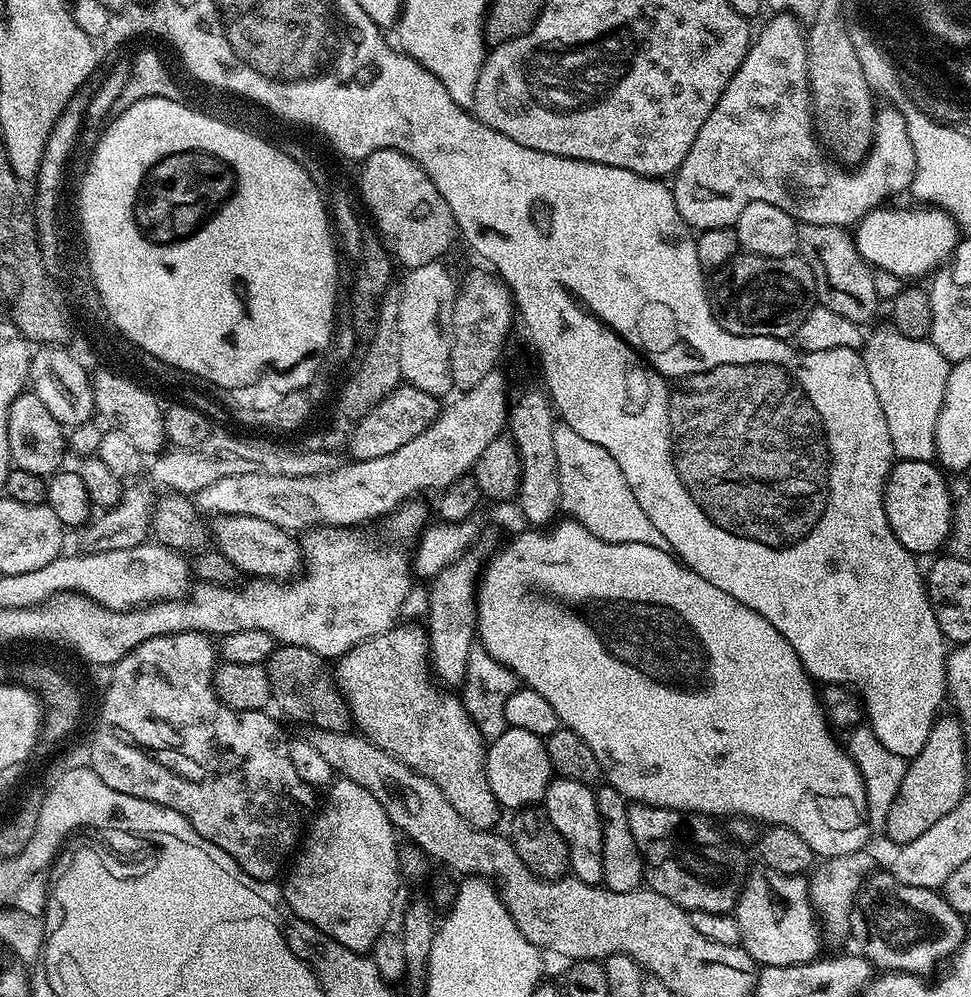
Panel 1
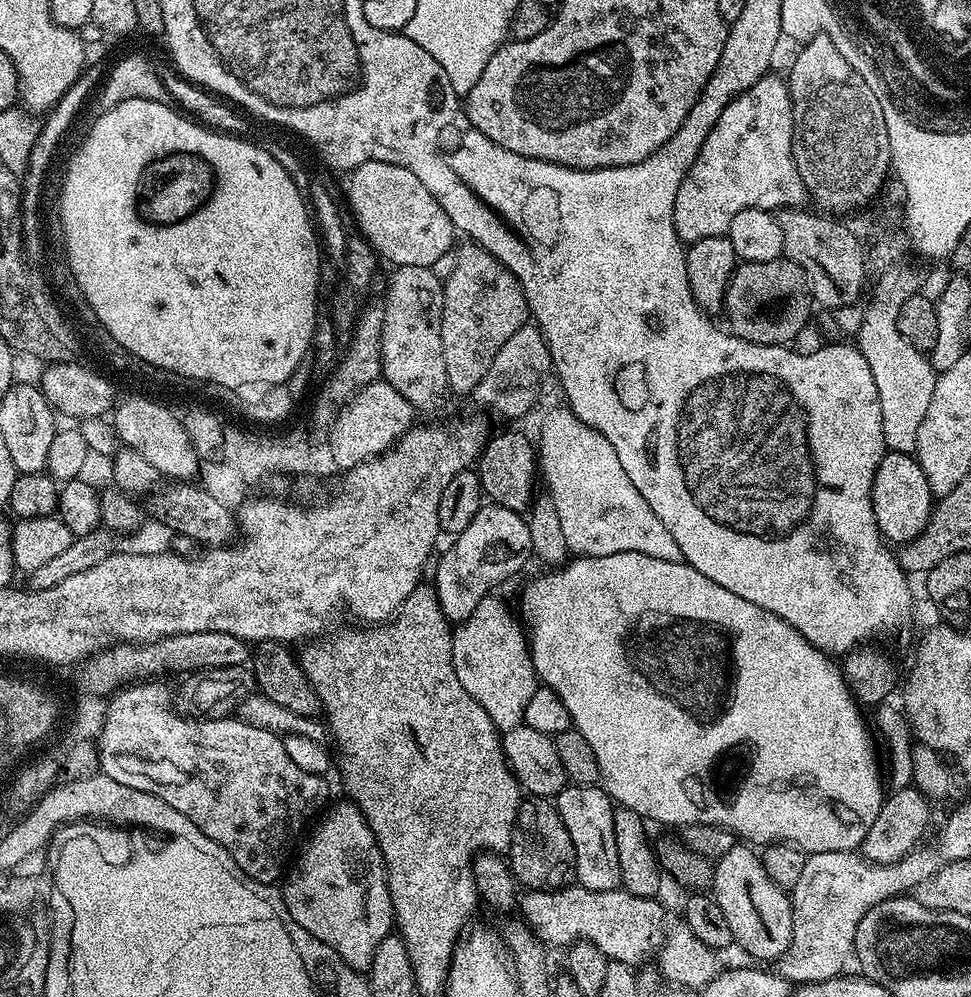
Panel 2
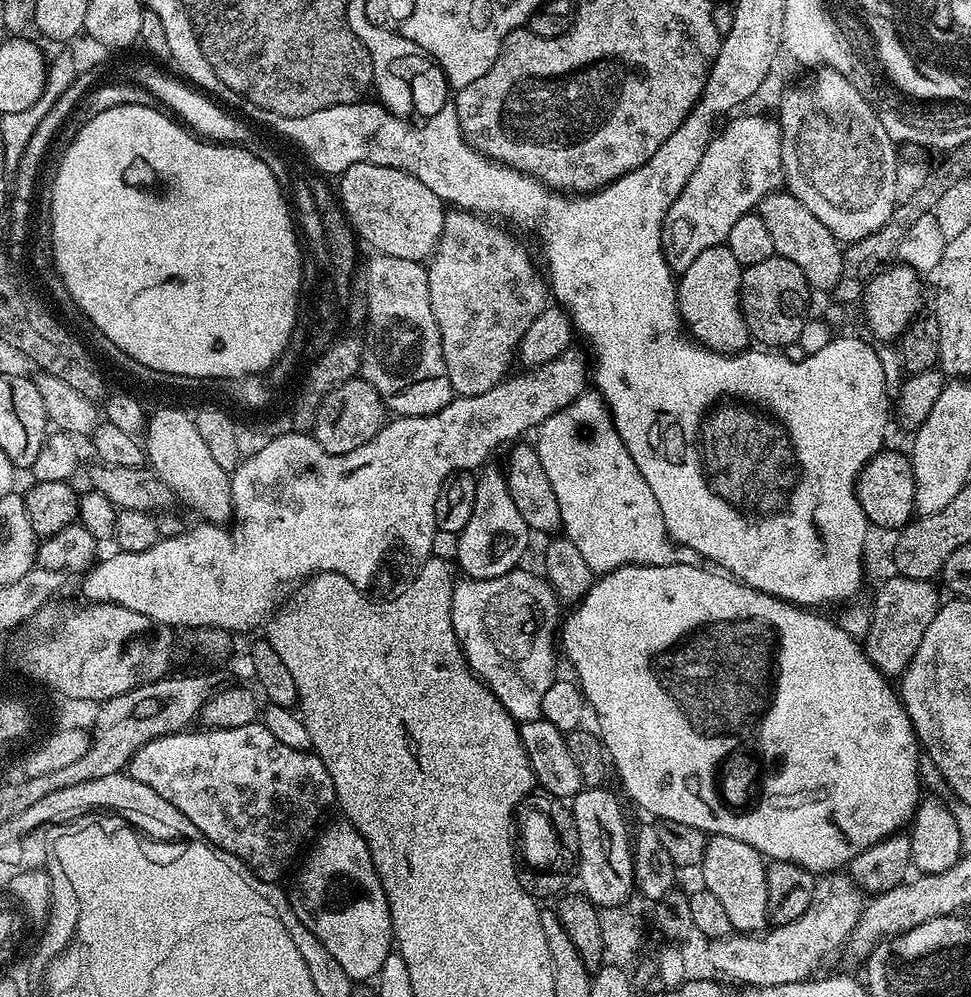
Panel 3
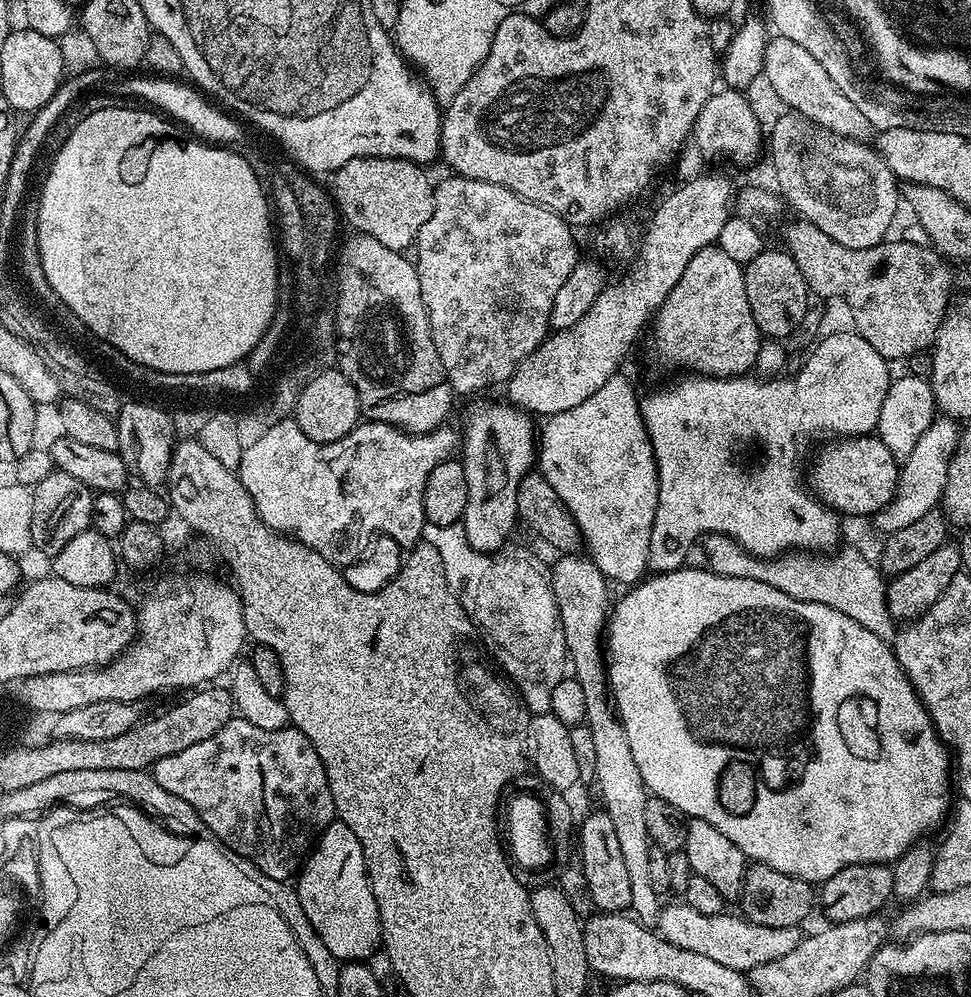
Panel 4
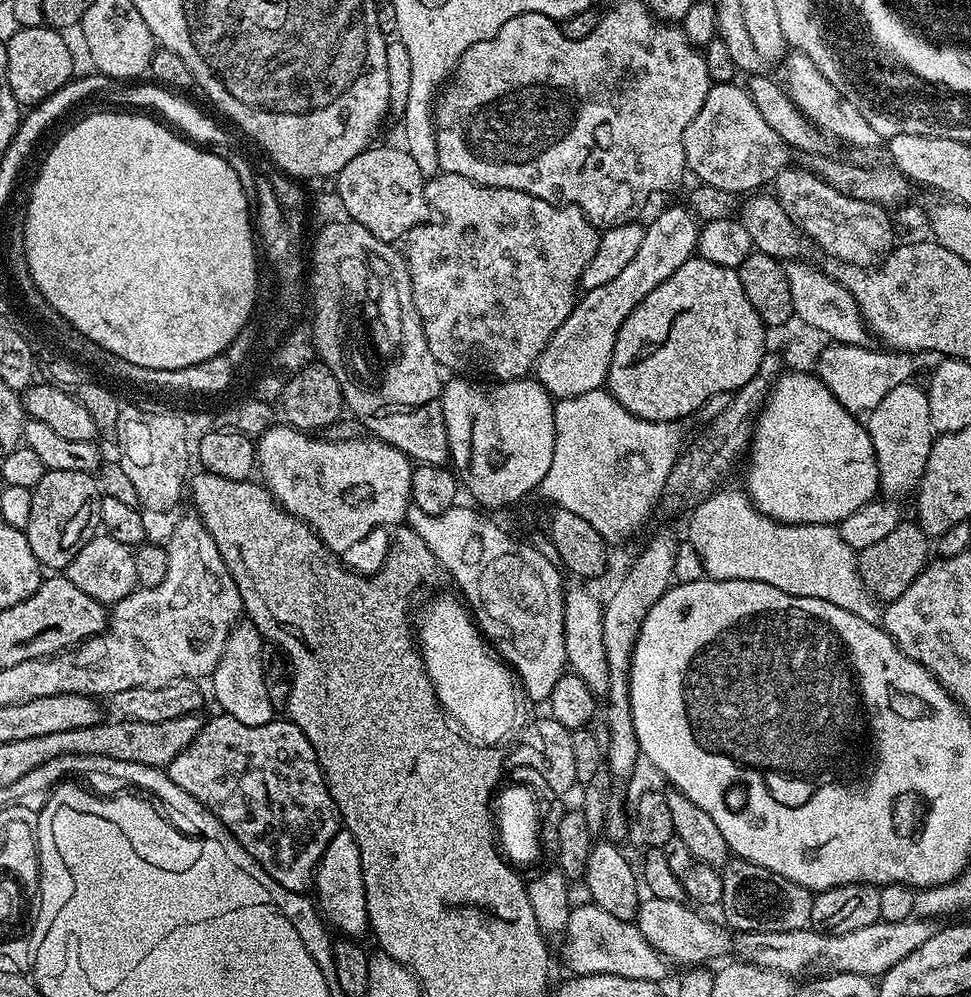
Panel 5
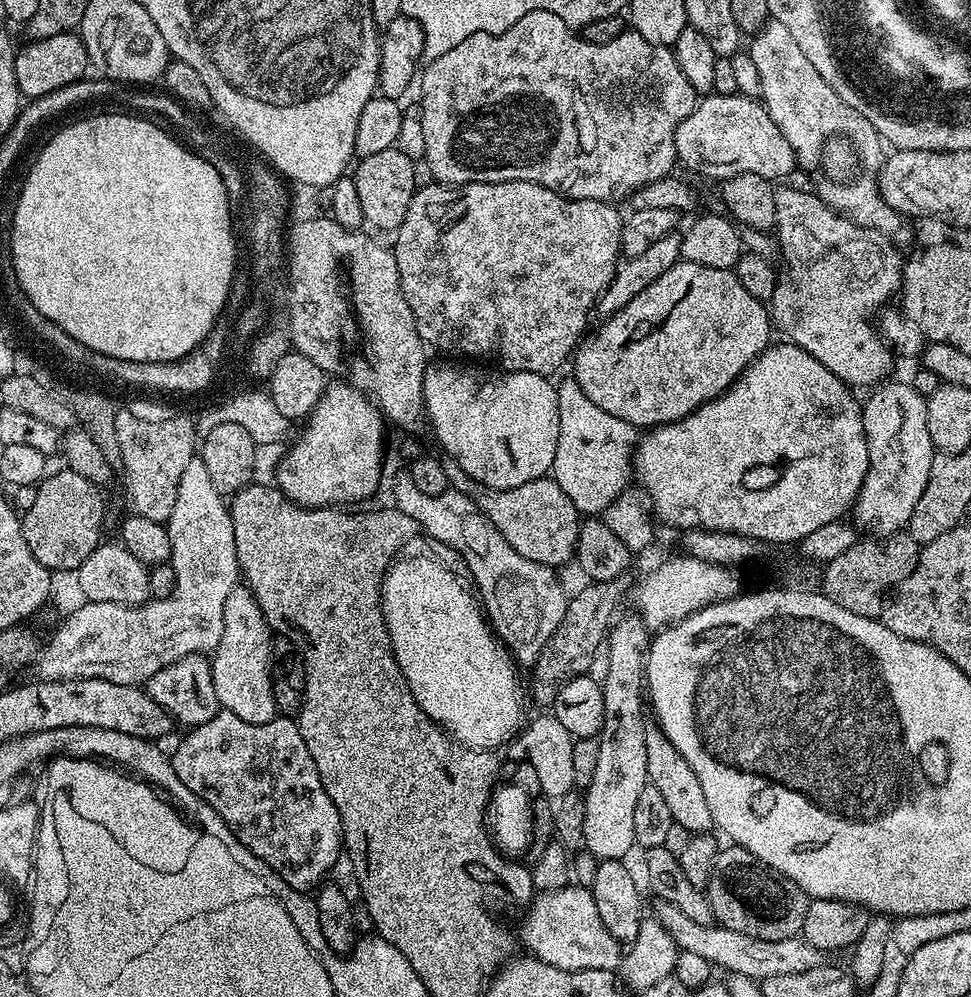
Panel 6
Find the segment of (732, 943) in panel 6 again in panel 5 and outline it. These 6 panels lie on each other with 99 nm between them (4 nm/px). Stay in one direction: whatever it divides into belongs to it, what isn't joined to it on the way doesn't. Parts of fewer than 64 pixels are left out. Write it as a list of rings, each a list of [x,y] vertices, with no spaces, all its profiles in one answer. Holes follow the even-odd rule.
[[[911,918],[900,922],[877,922],[862,926],[862,930],[850,930],[850,934],[829,936],[809,926],[802,930],[778,930],[777,932],[742,932],[735,937],[734,952],[746,964],[769,968],[786,976],[799,977],[799,972],[817,968],[817,973],[849,972],[869,978],[879,978],[902,958],[914,954],[932,937],[934,924],[931,919]]]

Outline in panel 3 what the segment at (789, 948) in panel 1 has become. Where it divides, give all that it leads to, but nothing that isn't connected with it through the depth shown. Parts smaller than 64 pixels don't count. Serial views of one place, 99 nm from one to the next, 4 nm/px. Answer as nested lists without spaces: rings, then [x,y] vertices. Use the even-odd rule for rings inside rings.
[[[712,836],[707,841],[703,858],[698,865],[703,887],[722,901],[726,918],[740,934],[760,934],[769,927],[766,898],[766,860],[754,846],[738,842],[738,838]]]

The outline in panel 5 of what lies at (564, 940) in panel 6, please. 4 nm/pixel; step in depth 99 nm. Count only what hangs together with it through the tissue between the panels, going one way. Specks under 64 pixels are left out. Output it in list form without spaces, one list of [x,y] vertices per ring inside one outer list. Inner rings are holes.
[[[576,904],[568,920],[568,941],[564,944],[564,956],[577,976],[594,974],[618,974],[622,978],[642,978],[663,981],[669,965],[658,949],[650,944],[631,920],[619,920],[614,914],[606,914],[596,904]]]

